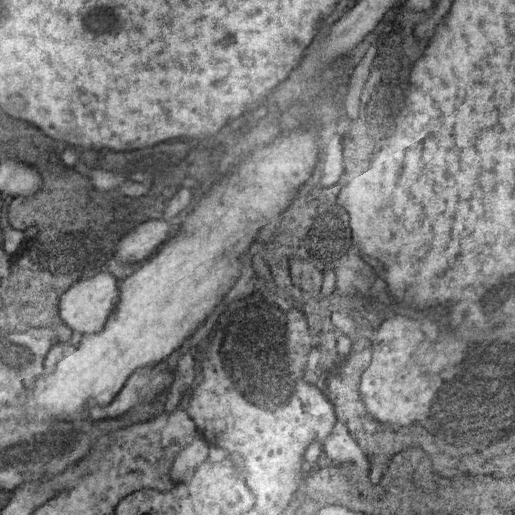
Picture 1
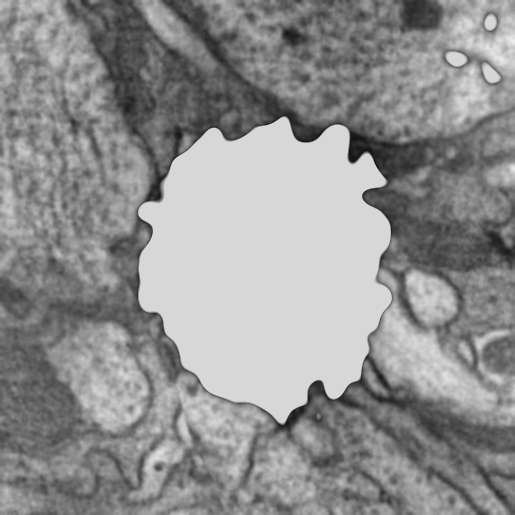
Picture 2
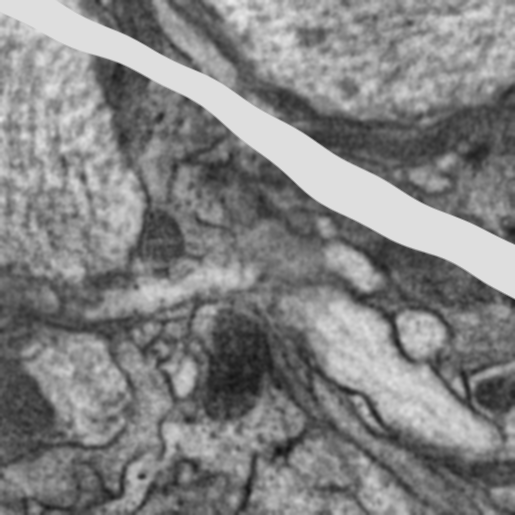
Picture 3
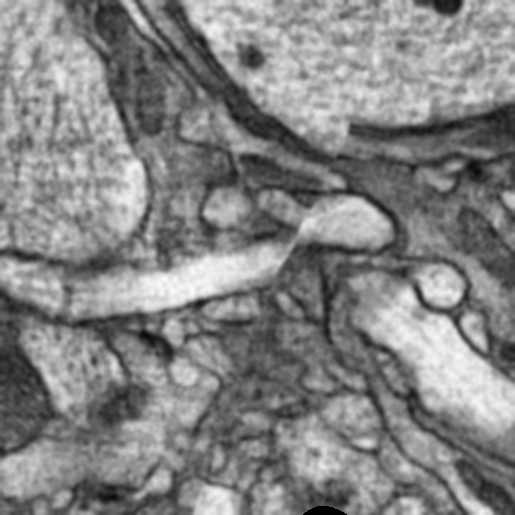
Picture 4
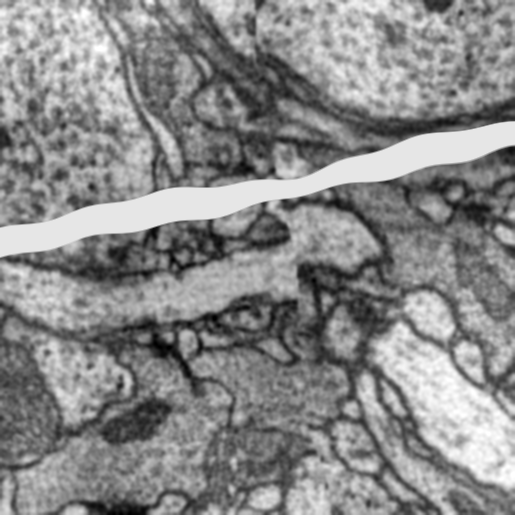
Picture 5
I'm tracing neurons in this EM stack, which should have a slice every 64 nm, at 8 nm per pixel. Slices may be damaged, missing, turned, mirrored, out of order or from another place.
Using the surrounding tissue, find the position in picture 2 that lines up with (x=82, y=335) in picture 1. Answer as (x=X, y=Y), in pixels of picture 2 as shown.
(x=437, y=331)

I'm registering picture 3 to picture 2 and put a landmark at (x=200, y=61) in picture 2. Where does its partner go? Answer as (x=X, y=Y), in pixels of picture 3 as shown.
(x=211, y=62)

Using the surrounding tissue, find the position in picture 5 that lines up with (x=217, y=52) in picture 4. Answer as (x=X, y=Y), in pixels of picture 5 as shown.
(x=224, y=27)

